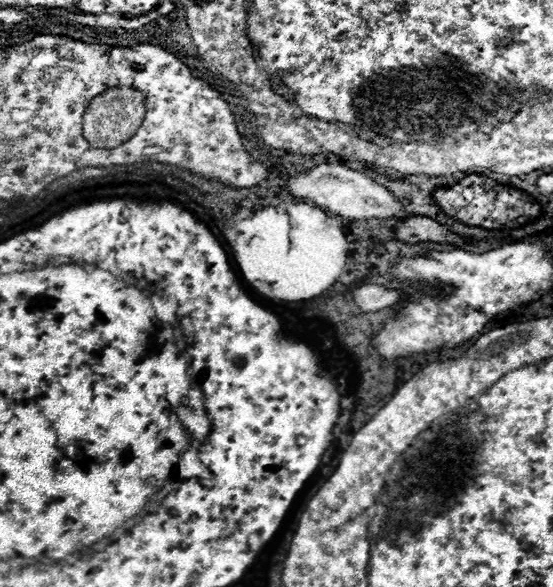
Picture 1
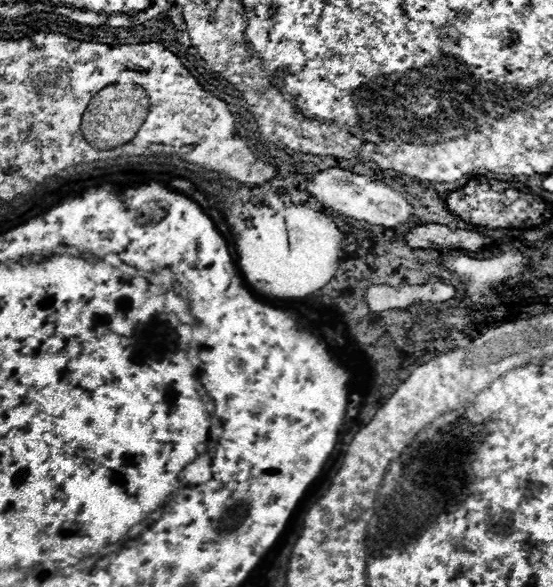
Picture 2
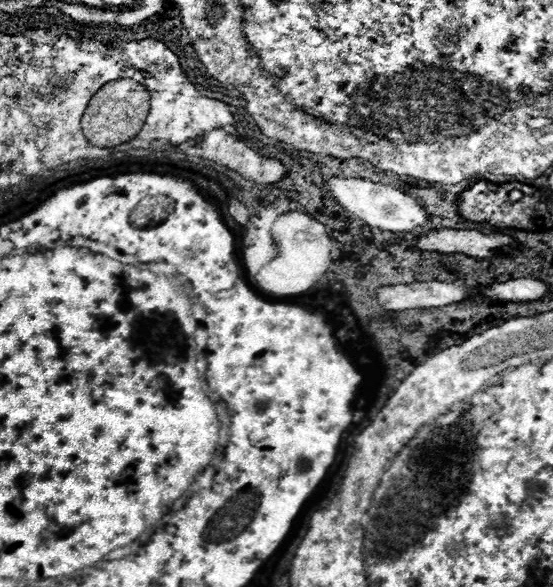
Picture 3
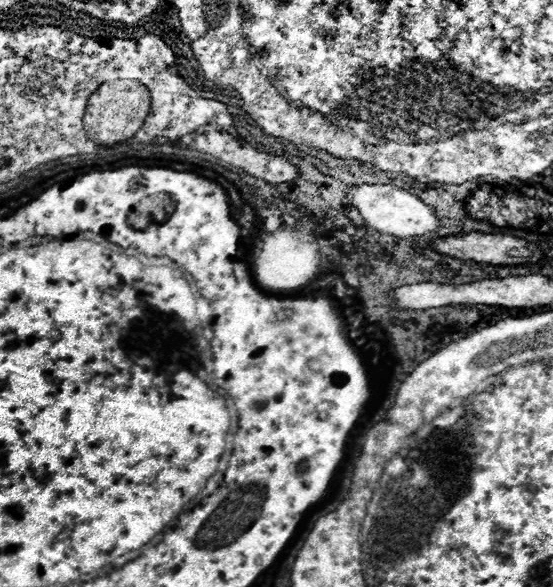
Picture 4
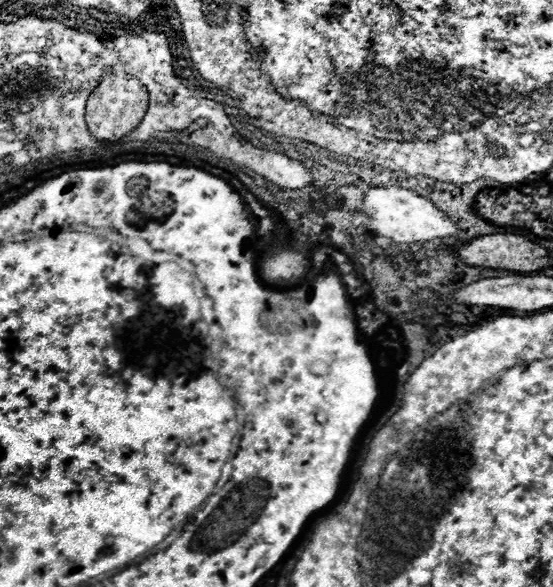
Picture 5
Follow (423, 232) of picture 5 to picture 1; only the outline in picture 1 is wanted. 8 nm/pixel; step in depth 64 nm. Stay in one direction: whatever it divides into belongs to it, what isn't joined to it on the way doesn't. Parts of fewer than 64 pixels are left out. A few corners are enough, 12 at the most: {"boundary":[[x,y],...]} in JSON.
{"boundary":[[320,164],[284,186],[352,218],[402,218],[378,182],[342,164]]}

